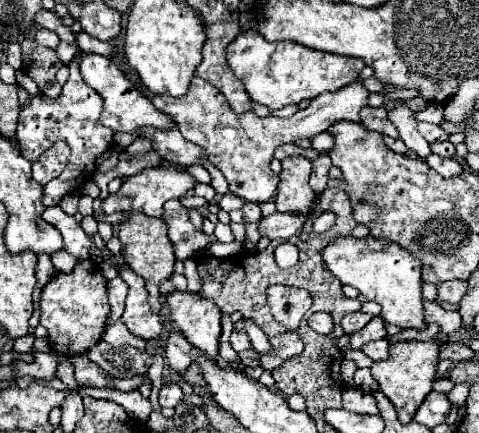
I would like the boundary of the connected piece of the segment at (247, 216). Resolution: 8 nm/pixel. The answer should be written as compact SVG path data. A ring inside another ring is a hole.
M245 203L243 205L243 223L257 223L261 219L261 209L257 203Z

